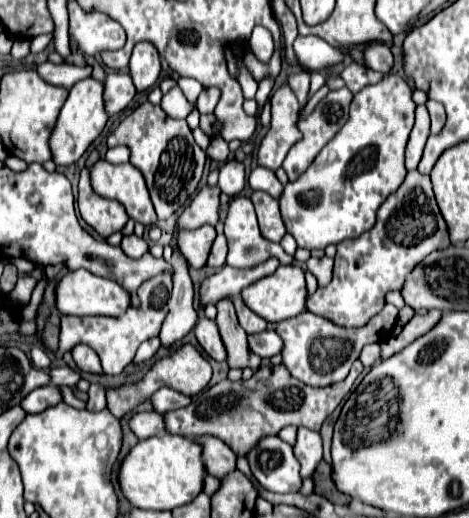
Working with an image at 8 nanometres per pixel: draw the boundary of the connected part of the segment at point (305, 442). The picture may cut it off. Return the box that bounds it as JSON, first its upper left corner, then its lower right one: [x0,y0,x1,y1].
[293,428,323,478]

